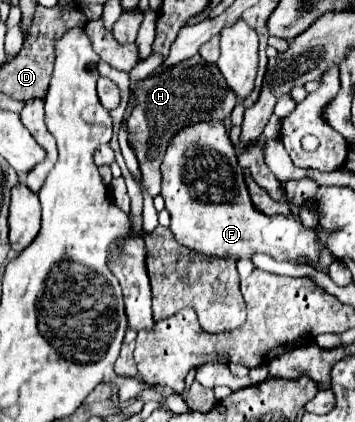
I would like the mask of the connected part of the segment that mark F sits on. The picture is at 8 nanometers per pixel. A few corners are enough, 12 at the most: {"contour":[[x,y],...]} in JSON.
{"contour":[[222,122],[172,138],[170,230],[192,252],[312,268],[316,230],[254,208]]}

